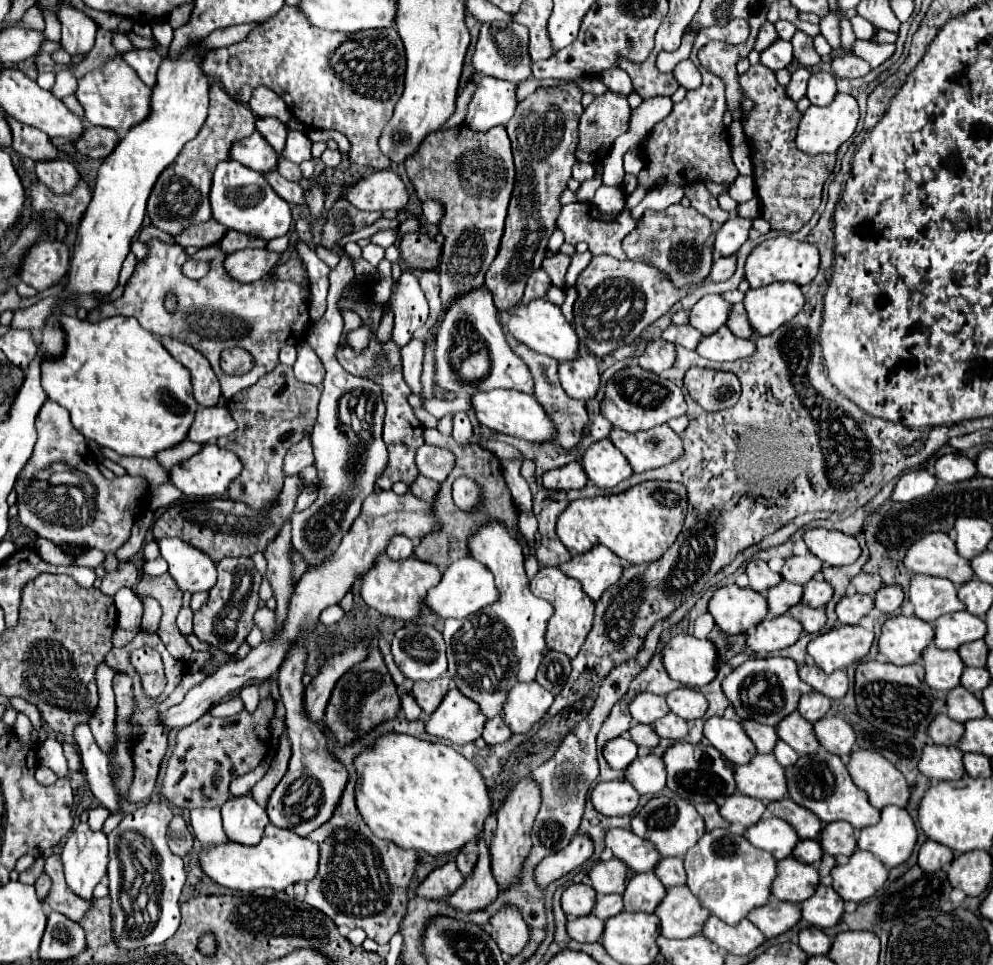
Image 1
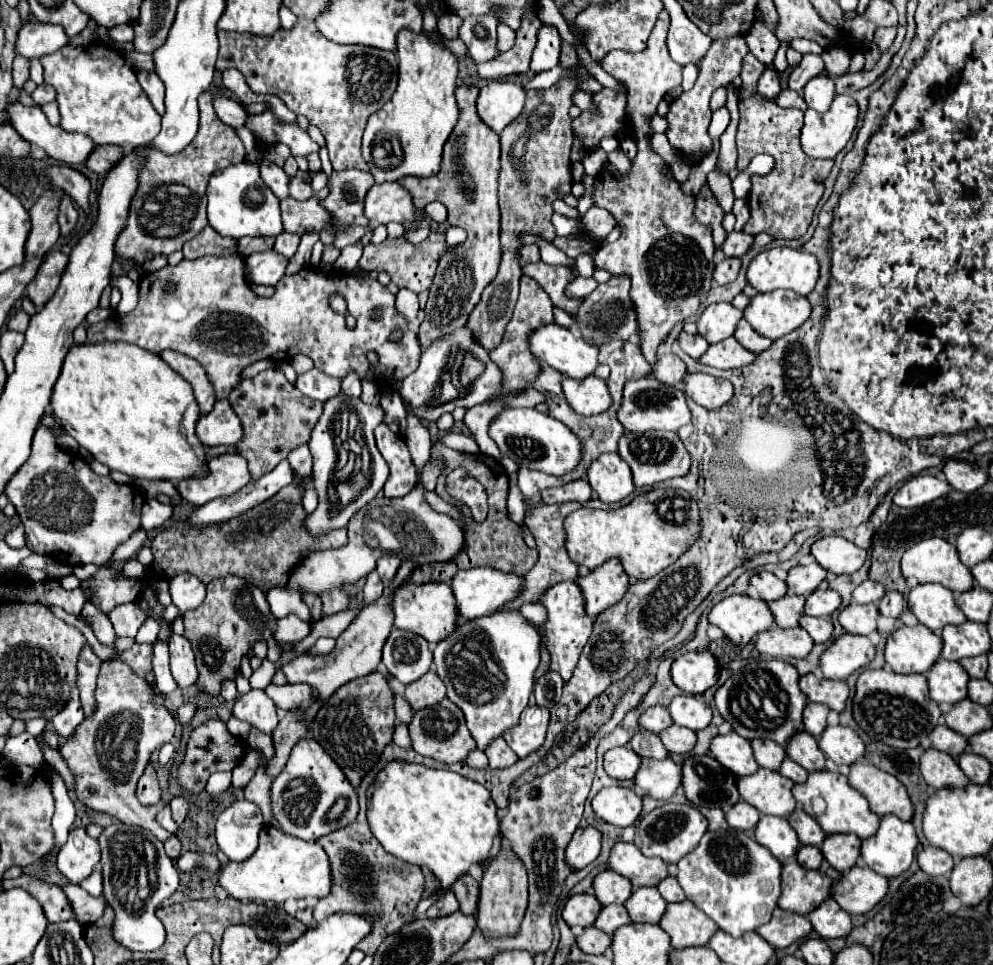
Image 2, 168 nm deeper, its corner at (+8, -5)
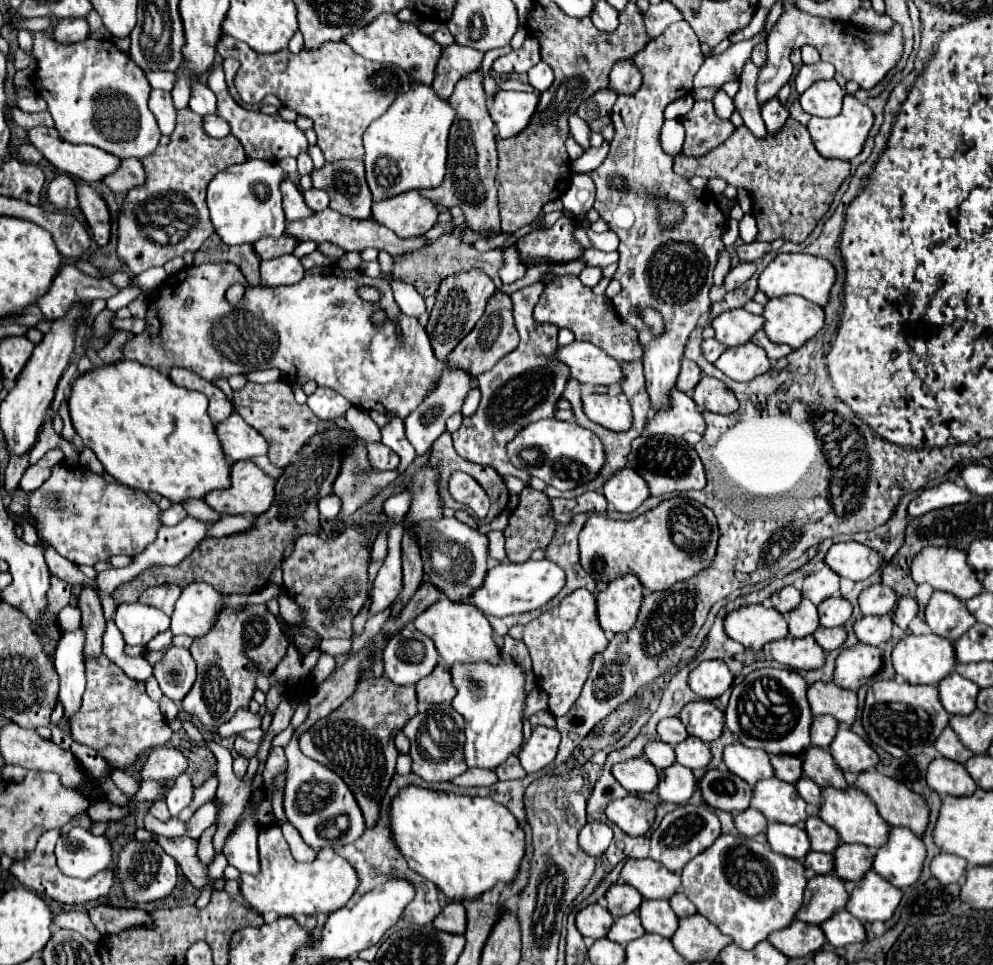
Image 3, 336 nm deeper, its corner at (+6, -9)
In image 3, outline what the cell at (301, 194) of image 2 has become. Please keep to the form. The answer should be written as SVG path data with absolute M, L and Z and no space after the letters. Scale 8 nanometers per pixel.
M311 188L311 190L305 190L303 192L303 198L307 202L307 206L315 212L321 212L329 206L329 194L325 190L317 190L317 188Z

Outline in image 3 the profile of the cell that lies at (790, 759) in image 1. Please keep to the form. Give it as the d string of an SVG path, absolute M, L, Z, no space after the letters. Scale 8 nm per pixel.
M801 778L801 782L797 782L795 786L797 786L801 798L803 798L809 806L815 806L815 808L821 806L821 788L819 788L817 784L813 784L813 780Z

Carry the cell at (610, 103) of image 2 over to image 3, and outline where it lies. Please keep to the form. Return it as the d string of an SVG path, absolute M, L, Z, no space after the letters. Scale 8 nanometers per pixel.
M631 58L615 62L611 70L611 84L617 94L633 94L641 86L641 72Z

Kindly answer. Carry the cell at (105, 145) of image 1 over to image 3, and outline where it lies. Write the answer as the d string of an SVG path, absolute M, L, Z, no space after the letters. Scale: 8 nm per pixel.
M137 158L123 160L121 166L117 168L117 172L113 172L103 182L117 194L127 194L131 188L143 186L145 184L145 170L143 170L141 160L137 160Z

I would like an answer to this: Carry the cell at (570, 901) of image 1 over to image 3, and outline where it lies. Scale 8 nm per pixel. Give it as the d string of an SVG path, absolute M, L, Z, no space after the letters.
M591 904L587 908L583 908L579 914L577 914L577 928L583 936L589 936L593 940L599 940L599 938L605 938L609 928L613 926L613 916L607 908L599 906L599 904Z

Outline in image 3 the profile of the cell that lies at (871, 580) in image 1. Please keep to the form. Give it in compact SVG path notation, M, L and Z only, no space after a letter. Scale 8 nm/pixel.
M883 584L867 586L859 594L859 606L865 616L889 614L895 608L895 604L897 604L897 594L889 586L883 586Z

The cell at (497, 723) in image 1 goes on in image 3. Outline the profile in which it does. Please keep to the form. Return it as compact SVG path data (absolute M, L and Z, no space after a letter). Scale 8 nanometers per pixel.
M515 754L509 756L509 758L495 770L495 774L497 774L499 780L521 780L521 778L527 776L527 772L523 770L523 766L521 766L521 762L519 762L519 758L517 758Z

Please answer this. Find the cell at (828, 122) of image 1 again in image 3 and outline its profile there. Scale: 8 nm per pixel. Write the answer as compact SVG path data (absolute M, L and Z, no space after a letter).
M845 96L843 98L843 110L839 116L833 116L833 118L817 118L813 116L809 120L809 132L811 132L811 138L815 142L815 148L821 156L825 158L841 158L841 160L851 160L855 158L857 154L861 154L863 150L863 144L867 140L867 134L873 126L873 112L869 106L865 106L863 102L859 102L855 96Z

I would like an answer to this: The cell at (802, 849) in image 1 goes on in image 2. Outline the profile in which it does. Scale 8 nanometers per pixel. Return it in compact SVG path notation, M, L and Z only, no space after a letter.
M801 846L797 850L797 862L805 868L805 870L817 870L823 862L823 854L817 846Z

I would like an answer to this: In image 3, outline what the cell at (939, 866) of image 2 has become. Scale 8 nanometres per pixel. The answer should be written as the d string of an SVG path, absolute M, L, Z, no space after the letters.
M945 852L935 856L931 862L931 872L941 884L961 882L965 876L965 868L967 868L967 862L963 858L953 856L953 854L945 854Z

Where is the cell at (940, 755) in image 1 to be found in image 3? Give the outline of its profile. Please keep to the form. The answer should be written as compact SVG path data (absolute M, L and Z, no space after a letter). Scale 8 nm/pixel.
M937 758L929 764L927 770L929 786L941 796L969 796L977 790L973 778L965 770L963 764L947 758Z

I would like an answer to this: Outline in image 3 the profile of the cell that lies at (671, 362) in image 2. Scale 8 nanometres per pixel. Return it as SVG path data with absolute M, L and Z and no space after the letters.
M683 358L683 364L681 364L681 378L677 380L677 388L679 388L681 392L685 392L685 394L691 394L693 388L699 384L701 376L703 376L703 374L701 374L699 366L697 366L693 360Z

